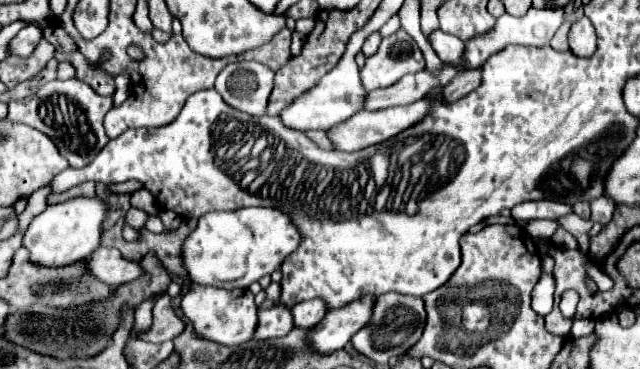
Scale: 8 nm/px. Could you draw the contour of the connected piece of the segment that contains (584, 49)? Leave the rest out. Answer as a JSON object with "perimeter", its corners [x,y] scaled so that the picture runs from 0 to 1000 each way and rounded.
{"perimeter":[[[916,43],[894,65],[888,87],[888,119],[900,152],[925,152],[931,141],[931,92],[925,60]]]}

